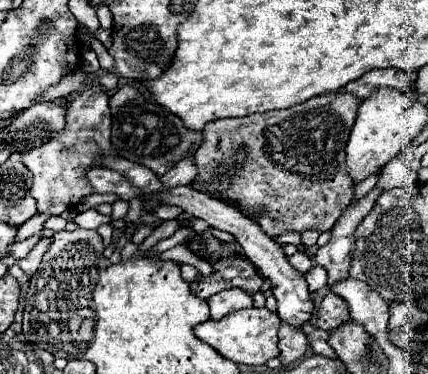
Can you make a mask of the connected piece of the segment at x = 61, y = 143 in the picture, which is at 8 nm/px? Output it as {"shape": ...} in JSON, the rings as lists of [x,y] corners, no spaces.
{"shape":[[[89,87],[71,99],[65,131],[23,157],[25,167],[33,173],[31,195],[37,201],[39,211],[45,215],[61,215],[65,209],[75,207],[81,197],[93,193],[91,185],[85,183],[83,173],[93,167],[97,155],[115,155],[111,147],[109,95],[101,87]]]}

